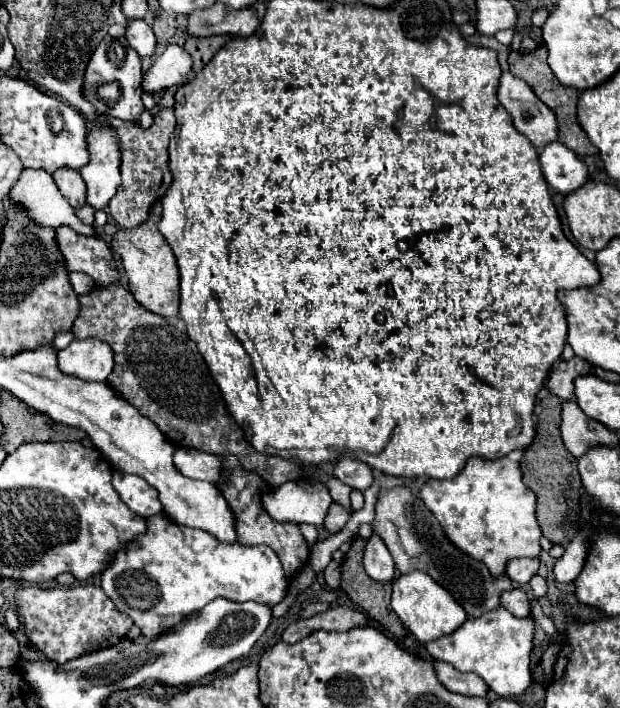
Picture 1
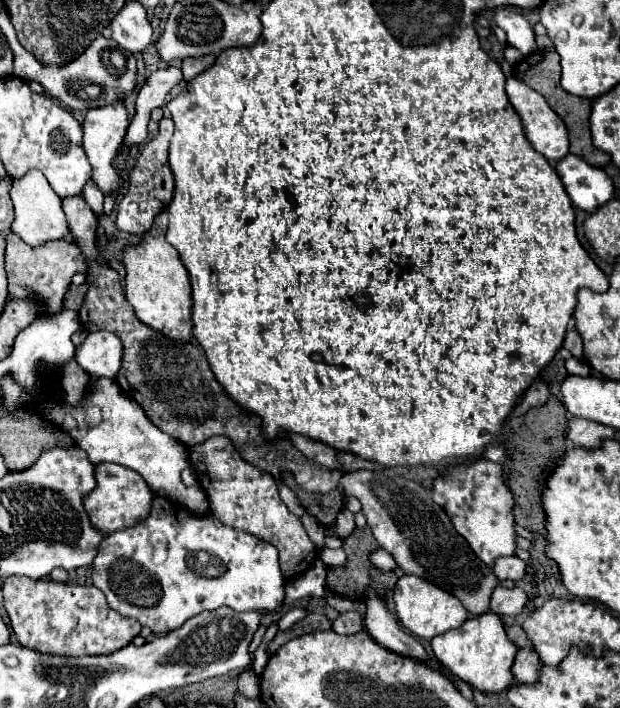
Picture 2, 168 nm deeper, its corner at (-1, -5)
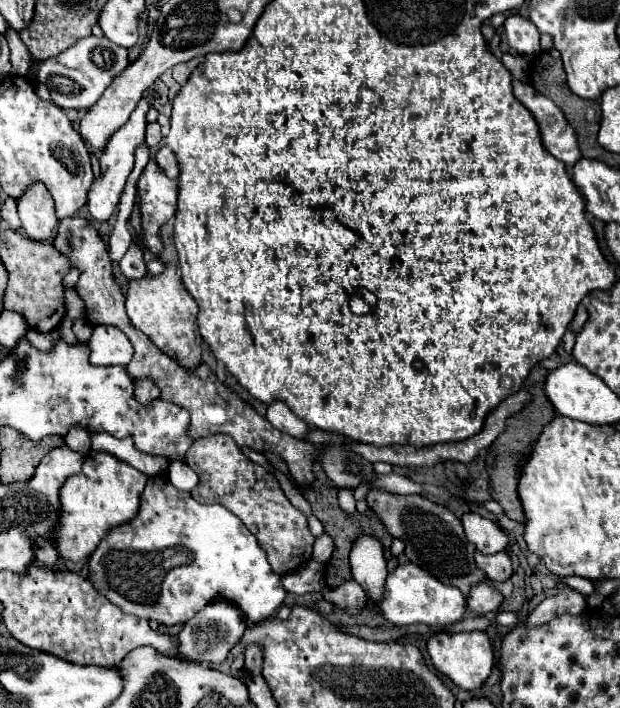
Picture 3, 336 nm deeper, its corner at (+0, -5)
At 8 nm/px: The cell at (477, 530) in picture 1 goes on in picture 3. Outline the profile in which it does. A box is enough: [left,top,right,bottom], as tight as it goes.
[462,512,508,554]

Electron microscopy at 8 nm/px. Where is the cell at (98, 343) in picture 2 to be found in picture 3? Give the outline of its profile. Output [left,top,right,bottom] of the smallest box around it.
[88,326,132,366]

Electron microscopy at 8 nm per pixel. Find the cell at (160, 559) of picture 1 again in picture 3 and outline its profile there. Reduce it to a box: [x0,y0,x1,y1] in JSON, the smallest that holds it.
[88,476,286,626]

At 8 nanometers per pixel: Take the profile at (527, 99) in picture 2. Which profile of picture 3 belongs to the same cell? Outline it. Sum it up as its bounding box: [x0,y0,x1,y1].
[512,80,580,168]

